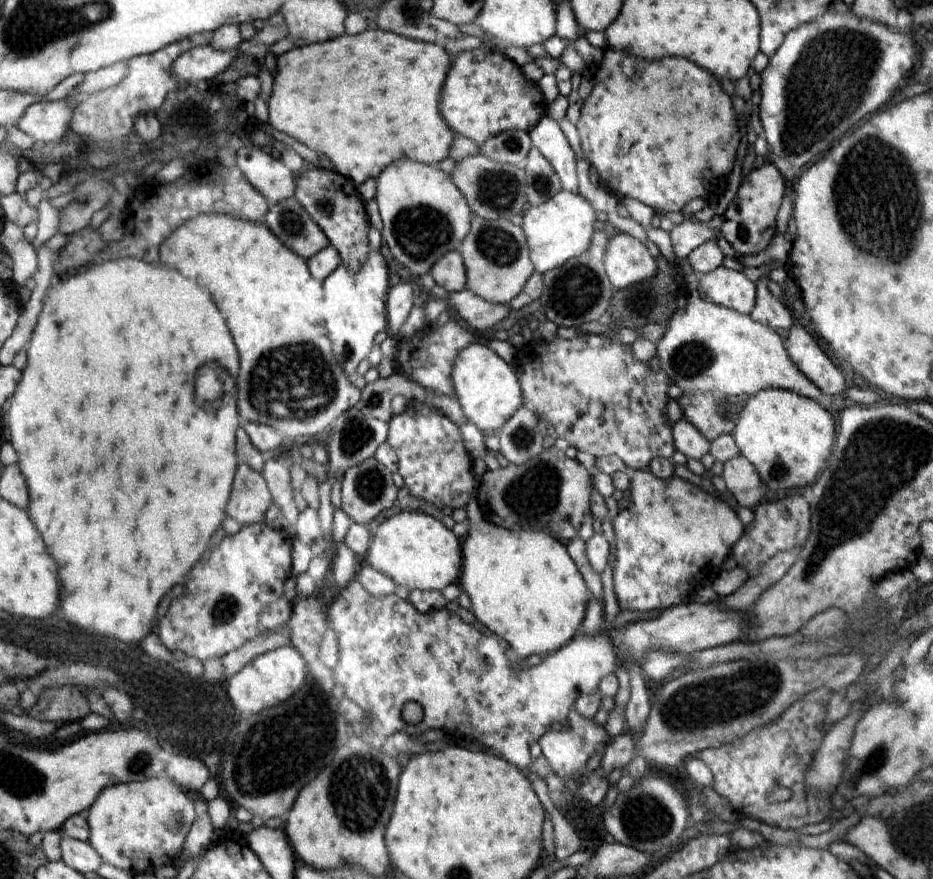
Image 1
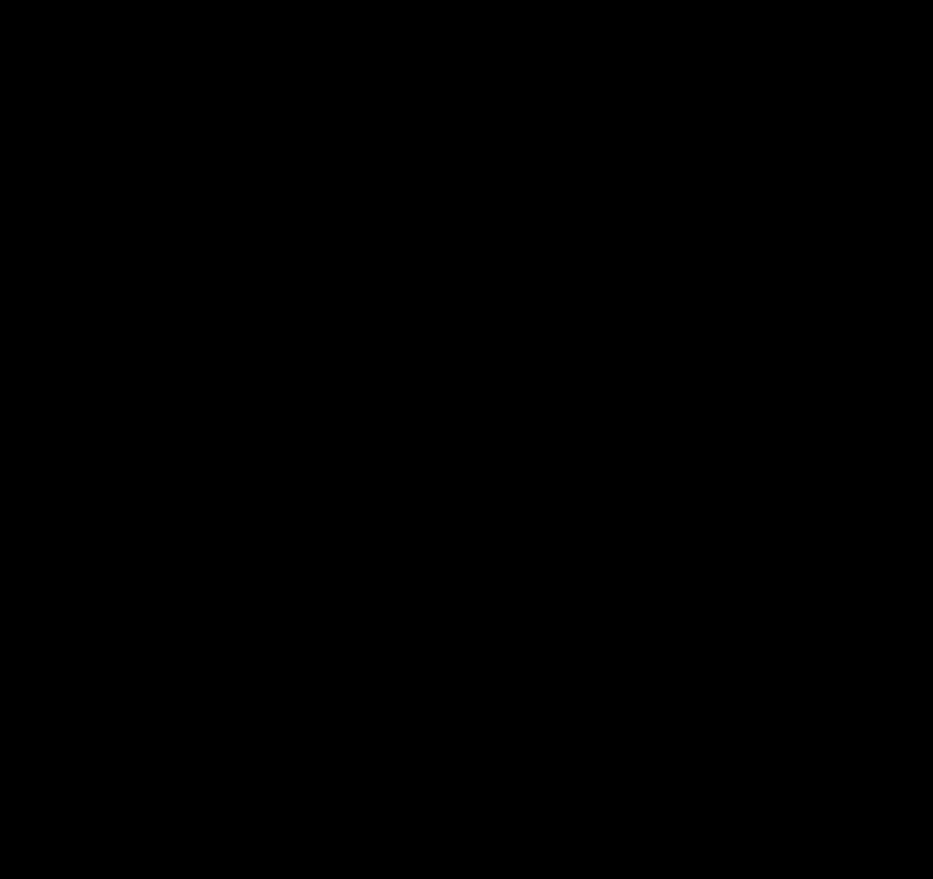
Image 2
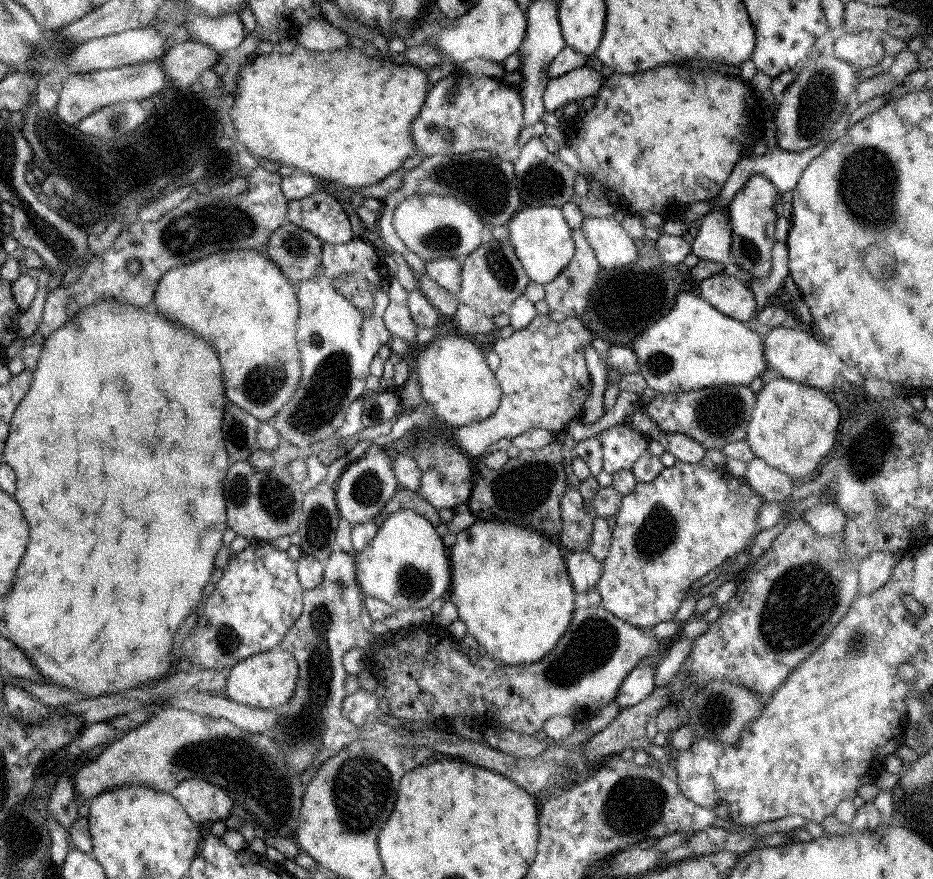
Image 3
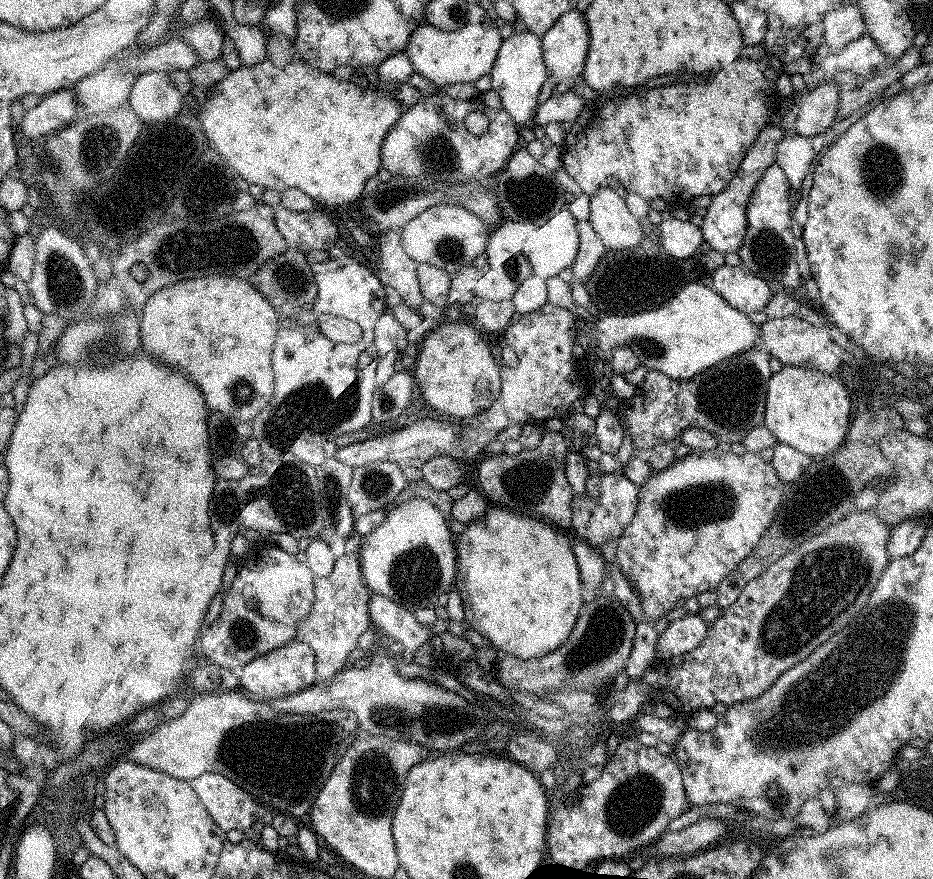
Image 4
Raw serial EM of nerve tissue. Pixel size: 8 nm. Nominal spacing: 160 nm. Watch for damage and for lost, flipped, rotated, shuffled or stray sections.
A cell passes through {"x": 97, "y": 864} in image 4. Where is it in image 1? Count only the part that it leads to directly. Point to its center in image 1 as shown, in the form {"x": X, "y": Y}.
{"x": 82, "y": 856}

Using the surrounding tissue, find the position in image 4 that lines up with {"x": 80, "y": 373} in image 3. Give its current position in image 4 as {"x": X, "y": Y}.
{"x": 68, "y": 385}

